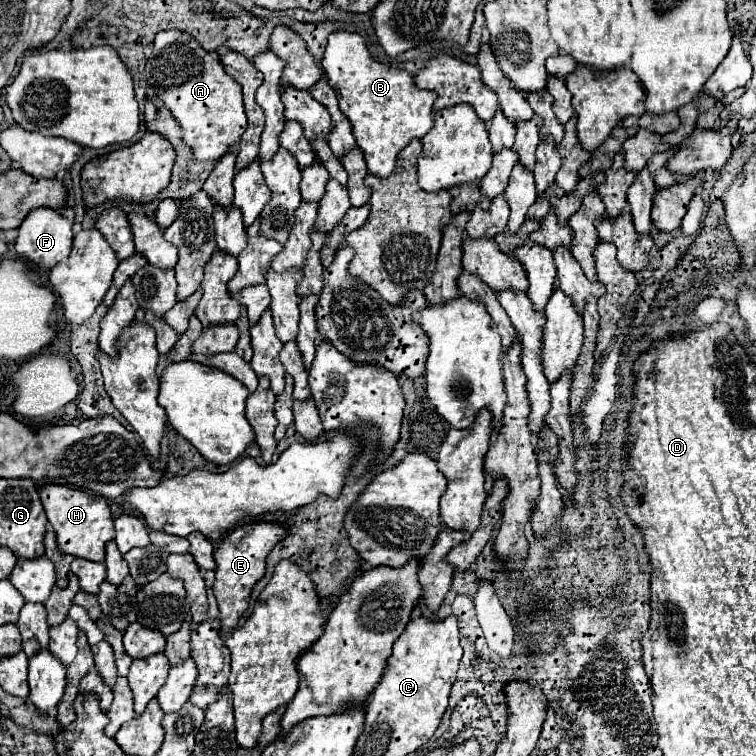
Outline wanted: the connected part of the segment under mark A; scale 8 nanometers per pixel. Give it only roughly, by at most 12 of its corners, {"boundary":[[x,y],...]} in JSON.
{"boundary":[[190,34],[154,38],[146,80],[196,160],[246,130],[242,86]]}

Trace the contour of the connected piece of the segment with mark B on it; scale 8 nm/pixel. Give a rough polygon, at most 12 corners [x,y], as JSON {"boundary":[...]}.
{"boundary":[[328,36],[322,68],[368,172],[434,126],[436,94],[376,62],[364,38]]}

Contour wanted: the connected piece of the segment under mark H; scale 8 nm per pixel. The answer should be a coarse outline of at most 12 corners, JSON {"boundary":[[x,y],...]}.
{"boundary":[[46,484],[40,498],[60,550],[102,562],[114,538],[108,502]]}

